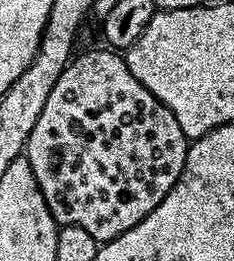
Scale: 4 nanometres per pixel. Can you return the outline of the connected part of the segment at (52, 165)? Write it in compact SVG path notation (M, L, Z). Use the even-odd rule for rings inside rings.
M108 47L103 48L88 49L85 53L77 52L68 62L68 65L62 71L62 75L58 75L58 83L54 83L54 87L50 91L50 95L46 99L46 107L42 107L42 115L38 115L38 123L34 123L26 146L26 156L32 168L36 186L40 188L42 199L46 203L46 207L56 221L57 226L73 225L74 227L82 227L82 231L87 231L89 235L94 235L97 243L113 241L115 237L120 237L126 231L130 231L139 221L146 219L152 214L154 207L158 207L158 203L162 203L162 199L166 199L166 195L176 185L176 181L182 175L184 164L188 158L188 147L190 144L189 138L184 136L182 127L178 127L178 119L174 119L174 111L170 111L170 107L163 105L132 74L127 60L119 52L113 51Z

